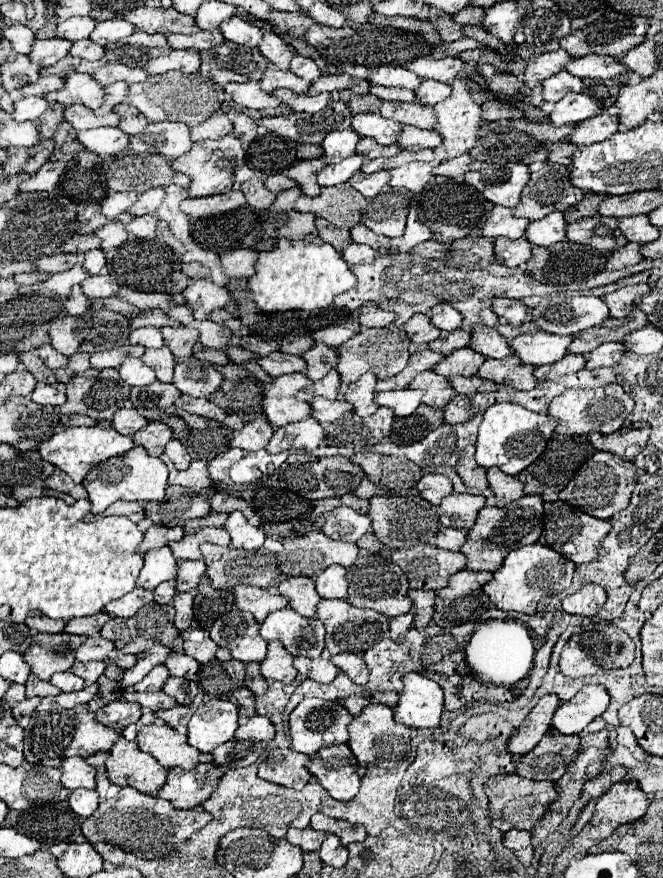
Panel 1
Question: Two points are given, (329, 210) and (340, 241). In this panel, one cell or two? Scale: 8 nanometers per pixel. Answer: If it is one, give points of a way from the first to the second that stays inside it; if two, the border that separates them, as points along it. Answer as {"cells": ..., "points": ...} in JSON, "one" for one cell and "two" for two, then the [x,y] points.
{"cells":"two","points":[[315,217],[320,217],[324,220],[327,220],[328,222],[331,222],[334,226],[336,226],[336,228],[347,228],[349,231]]}

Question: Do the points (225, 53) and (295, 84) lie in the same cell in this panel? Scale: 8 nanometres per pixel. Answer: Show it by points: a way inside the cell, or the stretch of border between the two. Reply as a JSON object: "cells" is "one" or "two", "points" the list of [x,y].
{"cells":"two","points":[[259,82],[262,79],[263,73],[265,73],[266,68],[268,68],[269,65]]}

